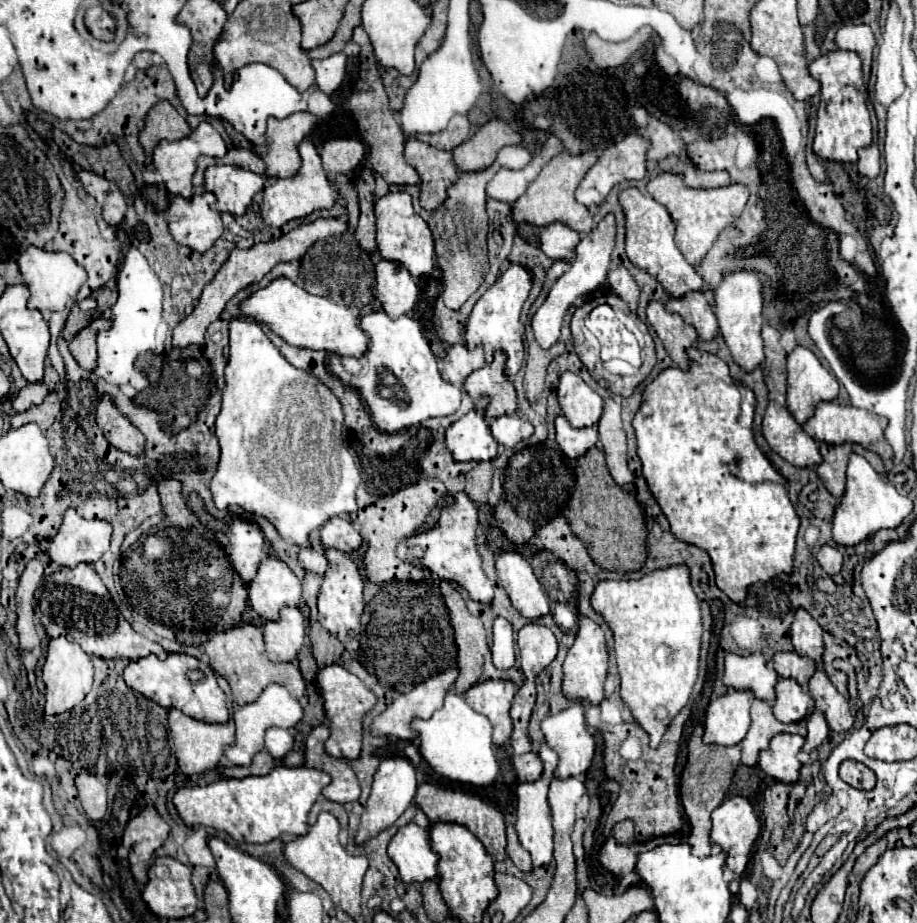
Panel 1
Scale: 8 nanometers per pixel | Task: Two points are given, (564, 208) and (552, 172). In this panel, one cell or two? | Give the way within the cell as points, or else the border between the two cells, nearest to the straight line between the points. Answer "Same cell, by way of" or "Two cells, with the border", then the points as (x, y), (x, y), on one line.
Same cell, by way of (555, 191)

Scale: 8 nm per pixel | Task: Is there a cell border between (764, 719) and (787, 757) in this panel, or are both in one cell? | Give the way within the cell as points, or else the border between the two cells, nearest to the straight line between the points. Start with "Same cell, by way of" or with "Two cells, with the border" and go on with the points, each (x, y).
Two cells, with the border (757, 765), (762, 750), (769, 748), (769, 743), (775, 735), (788, 733), (801, 735), (801, 737), (805, 738)

